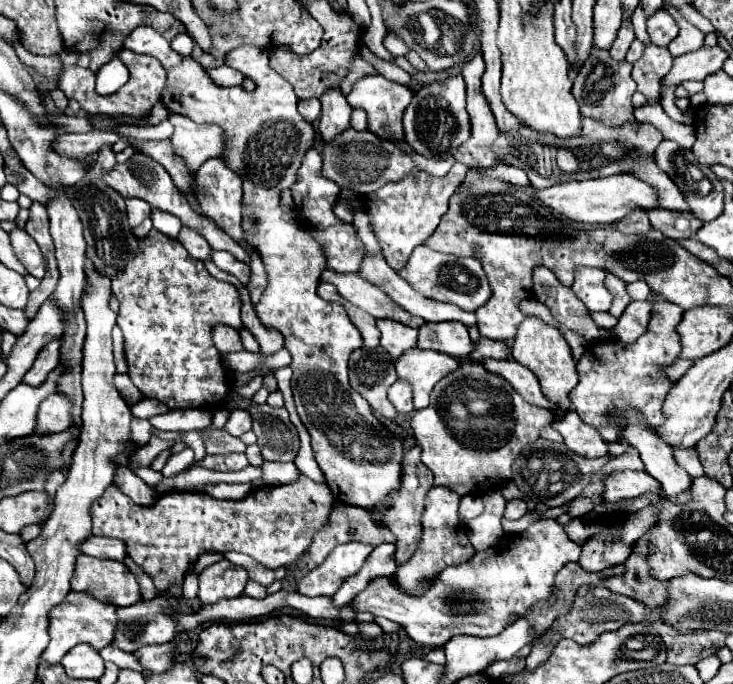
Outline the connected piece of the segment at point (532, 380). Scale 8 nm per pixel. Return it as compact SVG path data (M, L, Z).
M493 359L493 361L483 361L483 367L487 371L493 371L493 373L505 377L511 383L511 387L515 391L519 391L519 395L523 399L527 399L529 403L539 405L539 407L547 407L547 409L555 411L557 405L545 399L545 395L541 393L539 383L537 383L537 377L527 367L523 367L521 363L517 363L513 359L507 359L507 361Z

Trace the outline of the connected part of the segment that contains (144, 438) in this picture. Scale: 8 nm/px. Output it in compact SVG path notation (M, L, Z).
M133 419L131 423L131 437L139 443L139 445L145 445L149 441L149 429L151 429L151 423L145 421L145 419Z

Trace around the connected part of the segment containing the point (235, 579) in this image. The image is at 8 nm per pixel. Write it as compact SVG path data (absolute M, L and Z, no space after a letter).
M223 559L211 567L207 567L199 575L199 601L201 603L217 603L219 599L233 599L243 593L247 583L247 573L233 565L231 561Z

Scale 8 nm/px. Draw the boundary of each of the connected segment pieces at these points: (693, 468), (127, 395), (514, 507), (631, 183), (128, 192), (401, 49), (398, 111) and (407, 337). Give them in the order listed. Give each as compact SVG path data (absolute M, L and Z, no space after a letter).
M673 449L675 451L675 461L691 475L691 477L701 477L703 475L703 467L701 461L697 457L695 449Z
M115 373L113 383L115 383L117 391L121 393L121 397L125 399L125 403L127 403L127 405L133 405L133 403L137 403L137 401L143 397L143 395L141 395L141 391L137 391L137 387L133 385L133 381L129 379L129 375L127 375L127 373Z
M513 499L507 502L507 506L504 510L504 517L509 520L517 520L523 517L527 511L529 511L528 506L523 500Z
M629 173L611 175L611 177L603 177L603 179L559 183L549 189L535 191L535 197L541 199L555 213L563 215L565 219L571 219L577 223L587 223L587 225L611 225L611 223L623 219L635 207L643 207L643 209L657 207L657 191L651 185L647 185L645 181L641 181Z
M135 153L131 159L127 159L125 163L115 163L115 167L103 175L105 183L109 187L113 187L115 191L121 193L121 197L139 197L139 199L145 199L151 207L157 207L161 211L167 211L171 215L175 215L177 219L181 219L181 223L193 231L197 231L213 249L223 249L223 251L229 251L231 255L235 255L237 259L249 263L249 253L239 247L233 239L229 239L229 235L225 235L225 231L221 231L211 219L205 219L197 209L193 209L185 195L175 187L175 183L171 181L169 173L157 163L153 161L149 155L145 153Z
M385 35L385 47L387 47L387 51L391 53L391 55L405 55L409 49L407 49L407 45L399 39L399 37L395 37L395 35Z
M367 75L361 77L359 81L353 83L351 93L347 95L347 101L351 107L361 107L363 111L367 111L369 115L369 131L373 131L379 137L395 137L395 139L403 139L403 127L401 127L401 119L405 109L411 103L411 89L393 81L387 81L381 75Z
M379 319L377 327L381 331L381 345L397 359L405 351L417 347L417 331L411 327L405 327L397 321L385 321Z

